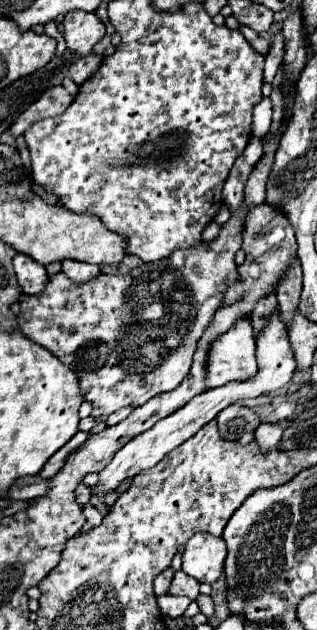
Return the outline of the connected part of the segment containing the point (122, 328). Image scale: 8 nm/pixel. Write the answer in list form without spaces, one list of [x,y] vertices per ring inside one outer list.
[[[291,86],[289,90],[289,104],[285,108],[281,128],[263,142],[263,156],[245,184],[245,208],[241,208],[241,212],[237,214],[231,214],[229,222],[221,228],[219,236],[213,242],[201,242],[197,244],[197,248],[175,250],[169,258],[155,264],[143,264],[125,276],[101,274],[85,284],[75,284],[67,276],[63,276],[49,282],[45,292],[41,292],[39,296],[23,296],[19,314],[21,332],[53,352],[71,370],[79,370],[81,394],[87,402],[93,404],[91,416],[97,422],[107,420],[109,414],[123,406],[143,406],[153,396],[177,388],[177,384],[181,384],[181,380],[185,380],[185,376],[189,374],[193,352],[197,350],[197,340],[201,340],[205,328],[209,326],[209,320],[213,320],[213,312],[217,312],[217,308],[221,306],[225,288],[229,288],[229,284],[237,280],[235,254],[241,250],[245,212],[249,206],[265,204],[265,180],[269,180],[273,154],[277,152],[277,144],[293,114],[293,96],[295,86]]]

